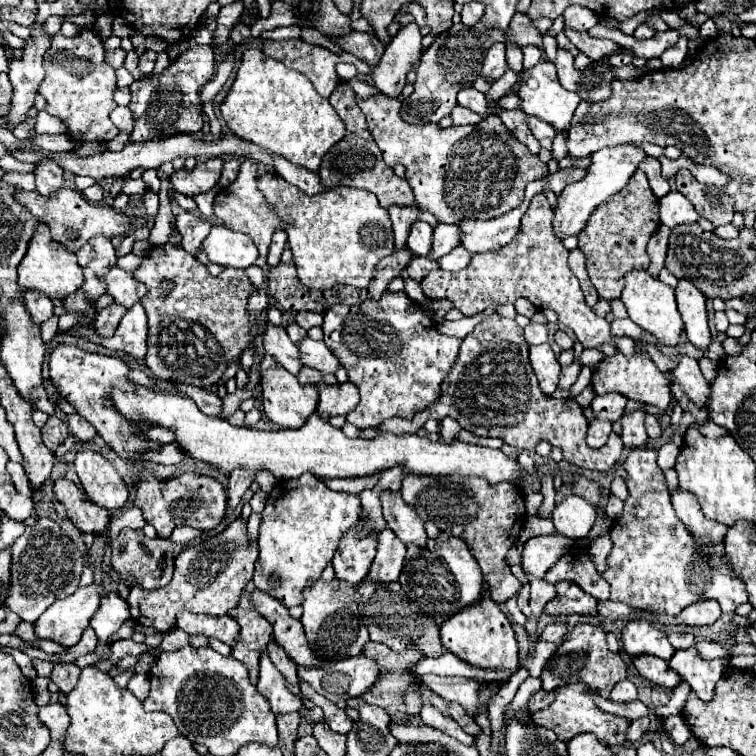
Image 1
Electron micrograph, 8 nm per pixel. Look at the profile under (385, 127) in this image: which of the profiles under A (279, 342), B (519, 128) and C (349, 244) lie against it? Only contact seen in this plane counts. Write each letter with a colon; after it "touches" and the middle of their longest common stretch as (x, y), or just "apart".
A: apart
B: touches (513, 134)
C: apart

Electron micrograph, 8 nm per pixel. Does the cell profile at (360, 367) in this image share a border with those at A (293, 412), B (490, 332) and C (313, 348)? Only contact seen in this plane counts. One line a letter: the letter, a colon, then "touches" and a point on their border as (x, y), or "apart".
A: apart
B: touches (444, 378)
C: touches (332, 352)

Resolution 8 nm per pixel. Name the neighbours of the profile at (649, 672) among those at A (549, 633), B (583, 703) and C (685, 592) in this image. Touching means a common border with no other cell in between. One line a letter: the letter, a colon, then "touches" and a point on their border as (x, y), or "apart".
A: apart
B: apart
C: apart

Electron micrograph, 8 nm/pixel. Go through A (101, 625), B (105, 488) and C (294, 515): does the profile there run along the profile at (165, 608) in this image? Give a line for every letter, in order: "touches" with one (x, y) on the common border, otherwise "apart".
A: touches (128, 608)
B: apart
C: touches (254, 563)

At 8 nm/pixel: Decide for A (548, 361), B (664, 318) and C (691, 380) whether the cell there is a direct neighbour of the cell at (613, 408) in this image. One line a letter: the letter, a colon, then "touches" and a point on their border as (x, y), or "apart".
A: apart
B: apart
C: apart

